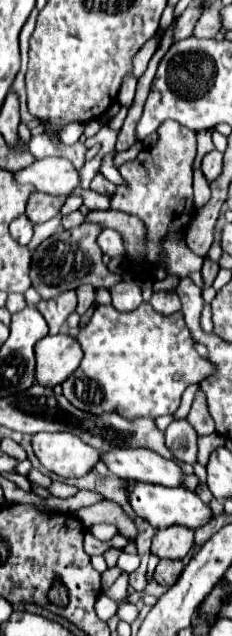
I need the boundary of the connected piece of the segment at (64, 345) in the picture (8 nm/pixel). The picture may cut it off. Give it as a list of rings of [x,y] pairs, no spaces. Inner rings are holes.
[[[68,334],[44,336],[34,346],[36,352],[36,382],[48,388],[62,384],[80,364],[80,346]]]

